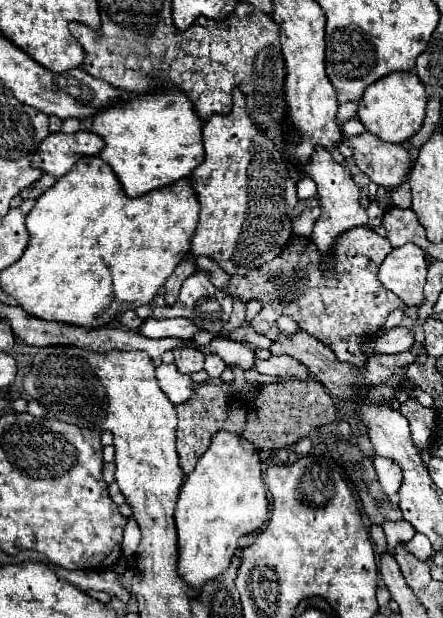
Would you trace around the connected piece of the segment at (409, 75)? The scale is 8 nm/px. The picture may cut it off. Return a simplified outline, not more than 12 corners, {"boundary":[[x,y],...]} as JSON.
{"boundary":[[412,71],[386,75],[358,101],[364,127],[402,143],[424,121],[426,91]]}

